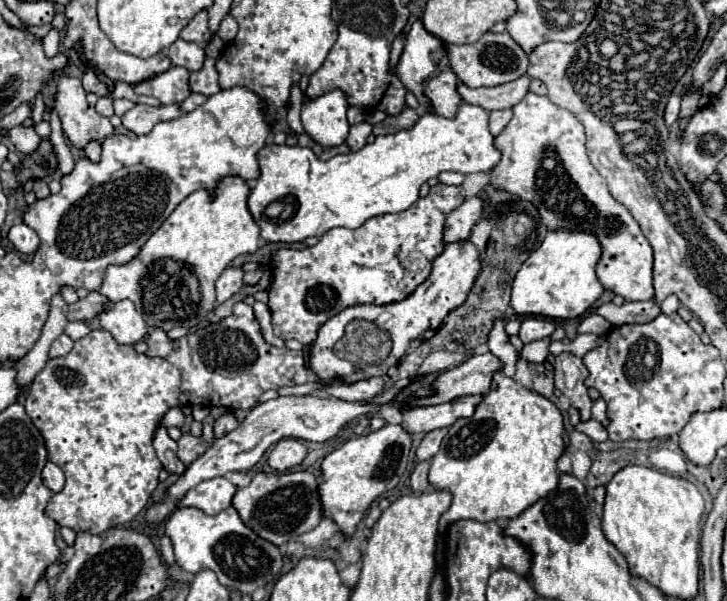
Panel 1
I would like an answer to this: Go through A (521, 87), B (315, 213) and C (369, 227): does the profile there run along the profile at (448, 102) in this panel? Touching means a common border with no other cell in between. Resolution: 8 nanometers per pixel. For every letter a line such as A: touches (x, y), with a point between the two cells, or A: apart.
A: touches (458, 92)
B: touches (447, 117)
C: apart

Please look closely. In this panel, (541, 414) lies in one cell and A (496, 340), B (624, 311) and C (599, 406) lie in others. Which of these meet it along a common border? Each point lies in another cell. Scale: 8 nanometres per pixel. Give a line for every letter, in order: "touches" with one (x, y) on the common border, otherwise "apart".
A: touches (505, 375)
B: apart
C: apart

